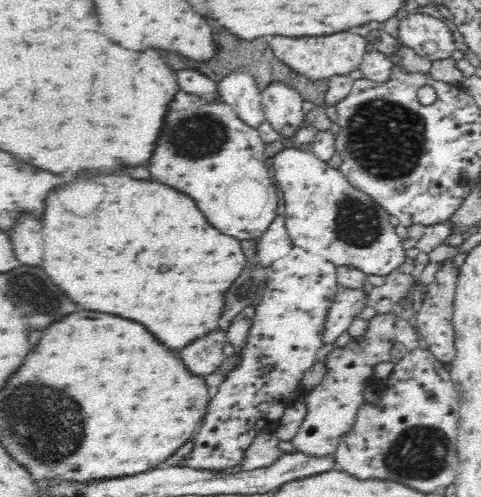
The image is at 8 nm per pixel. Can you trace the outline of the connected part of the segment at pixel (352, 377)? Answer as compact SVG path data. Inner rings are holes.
M396 312L376 315L370 320L370 333L366 343L357 344L352 340L345 348L335 348L330 353L325 360L329 372L326 378L314 390L306 392L308 414L291 441L297 452L311 459L326 459L326 456L331 456L335 451L340 438L355 421L358 405L364 399L363 380L372 377L374 364L390 360L390 350L397 342L396 324L400 320Z

